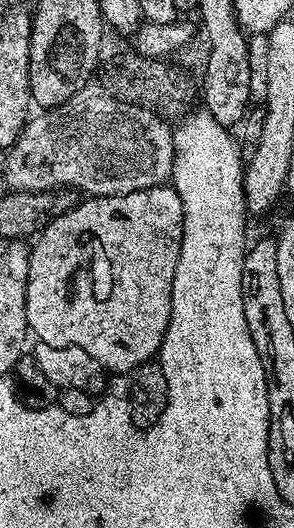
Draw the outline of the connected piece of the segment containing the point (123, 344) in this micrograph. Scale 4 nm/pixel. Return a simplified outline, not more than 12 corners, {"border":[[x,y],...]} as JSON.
{"border":[[170,185],[80,200],[30,246],[27,328],[130,374],[163,346]]}

